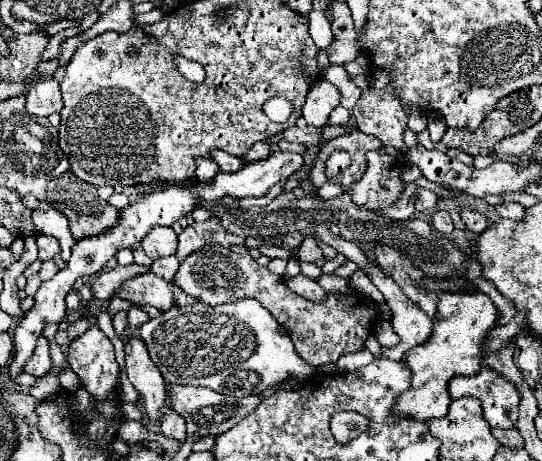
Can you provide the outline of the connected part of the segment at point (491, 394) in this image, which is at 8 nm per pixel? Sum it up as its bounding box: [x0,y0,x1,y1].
[449,366,519,428]

